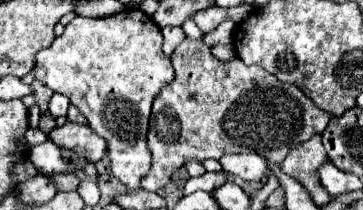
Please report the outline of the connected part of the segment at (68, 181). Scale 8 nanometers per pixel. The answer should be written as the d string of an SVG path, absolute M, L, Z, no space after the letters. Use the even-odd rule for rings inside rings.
M54 174L49 176L56 184L57 188L64 191L77 191L79 187L79 179L73 174Z

